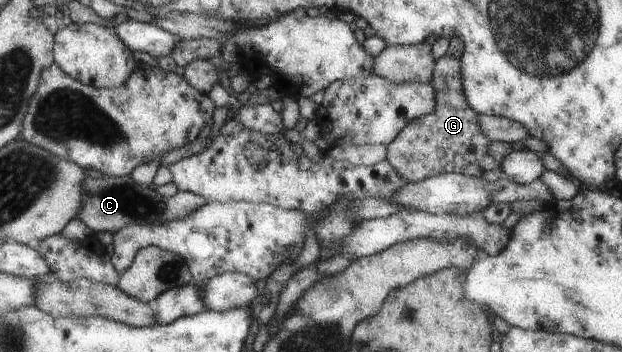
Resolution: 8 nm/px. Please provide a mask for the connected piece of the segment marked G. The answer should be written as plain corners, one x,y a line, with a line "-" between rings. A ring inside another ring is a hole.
447,54
439,57
429,83
435,94
434,112
412,120
386,146
386,161
406,183
417,183
447,172
487,182
498,180
502,176
502,163
491,157
489,153
491,140
482,133
475,111
466,103
458,59

